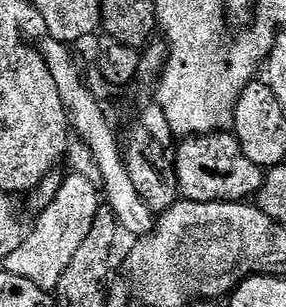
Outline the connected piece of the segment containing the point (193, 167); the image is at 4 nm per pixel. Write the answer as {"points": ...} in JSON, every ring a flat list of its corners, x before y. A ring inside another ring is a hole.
{"points":[[216,133,213,135,197,135,182,140,179,152,174,152,175,176,179,182,180,196,189,203,241,203,258,196,264,168,253,165,249,157,241,149,241,145,231,133]]}

